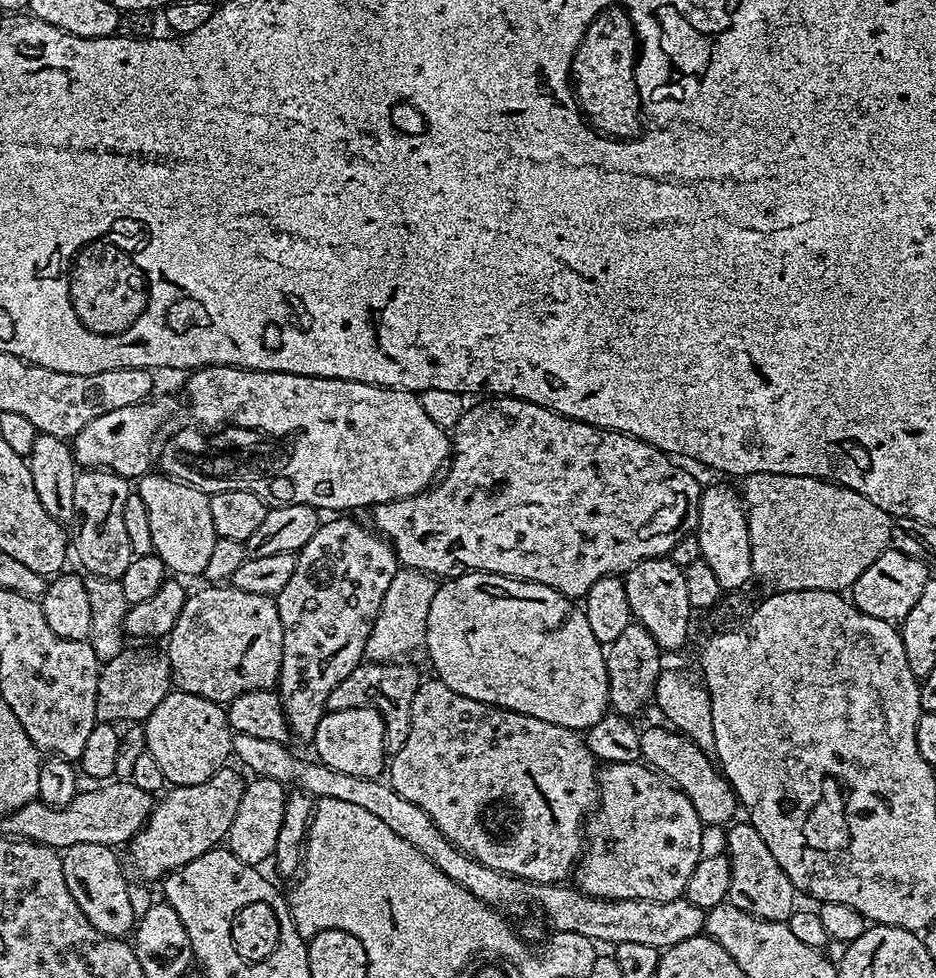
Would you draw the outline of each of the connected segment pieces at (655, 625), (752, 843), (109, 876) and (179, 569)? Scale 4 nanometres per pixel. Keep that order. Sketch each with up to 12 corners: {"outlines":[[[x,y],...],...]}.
{"outlines":[[[643,560],[622,579],[659,648],[682,647],[694,615],[684,569]],[[750,822],[727,829],[727,903],[786,922],[790,878]],[[112,848],[63,849],[66,890],[107,936],[133,931],[138,908]],[[145,474],[138,494],[169,573],[203,577],[218,538],[209,493]]]}

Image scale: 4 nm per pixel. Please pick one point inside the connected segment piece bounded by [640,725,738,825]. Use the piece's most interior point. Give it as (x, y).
(678, 759)

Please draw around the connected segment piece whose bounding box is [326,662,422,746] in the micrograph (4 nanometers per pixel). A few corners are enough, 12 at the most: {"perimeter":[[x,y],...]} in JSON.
{"perimeter":[[361,663],[326,698],[327,711],[374,708],[389,741],[410,734],[422,676]]}

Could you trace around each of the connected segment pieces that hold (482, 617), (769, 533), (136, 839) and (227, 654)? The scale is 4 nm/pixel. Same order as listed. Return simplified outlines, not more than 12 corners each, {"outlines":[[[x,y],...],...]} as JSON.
{"outlines":[[[445,579],[423,647],[450,690],[587,730],[605,645],[579,603]],[[831,480],[743,481],[752,559],[777,589],[840,592],[893,517]],[[245,777],[165,791],[130,841],[156,880],[227,837]],[[187,597],[166,637],[173,685],[227,706],[277,687],[273,597]]]}

